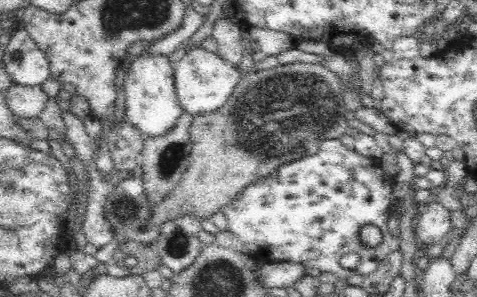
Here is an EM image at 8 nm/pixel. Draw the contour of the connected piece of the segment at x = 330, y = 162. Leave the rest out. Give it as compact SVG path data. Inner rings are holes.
M339 138L329 139L319 144L317 153L293 159L285 165L279 165L267 177L255 179L220 211L227 220L227 230L259 260L294 261L305 267L316 267L322 272L333 273L339 280L346 281L354 274L366 276L373 273L388 253L400 249L400 240L393 237L387 223L388 213L398 202L394 195L394 179L379 167L378 158L359 155L354 148L344 146ZM367 223L376 225L383 232L383 241L379 247L371 249L359 242L357 231ZM345 253L357 253L360 256L359 265L355 269L345 269L339 265L339 259Z

